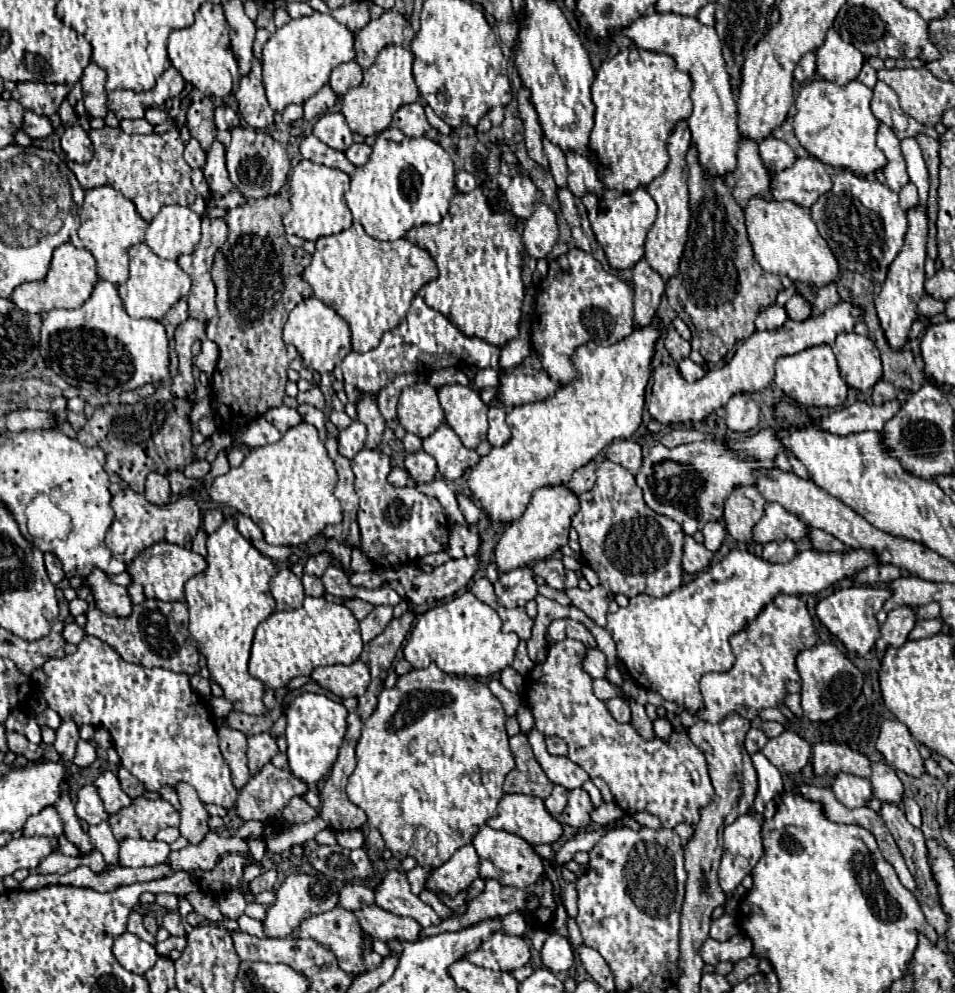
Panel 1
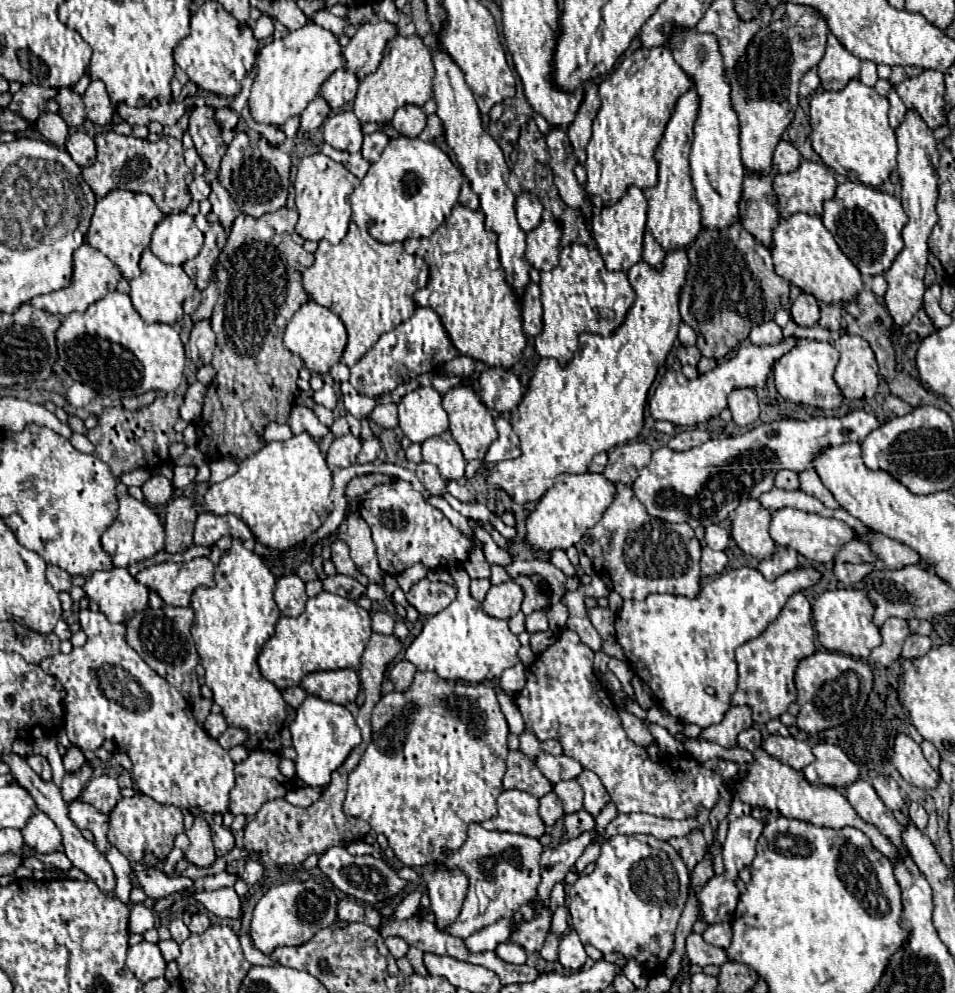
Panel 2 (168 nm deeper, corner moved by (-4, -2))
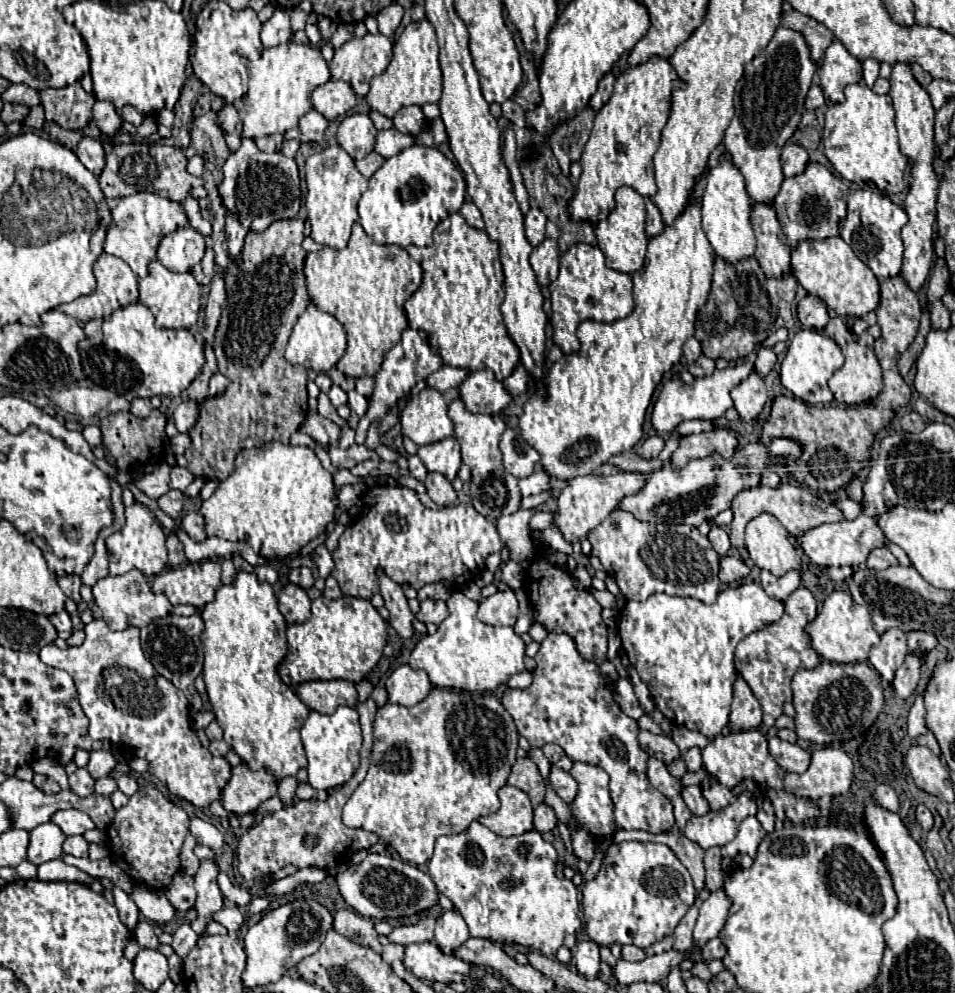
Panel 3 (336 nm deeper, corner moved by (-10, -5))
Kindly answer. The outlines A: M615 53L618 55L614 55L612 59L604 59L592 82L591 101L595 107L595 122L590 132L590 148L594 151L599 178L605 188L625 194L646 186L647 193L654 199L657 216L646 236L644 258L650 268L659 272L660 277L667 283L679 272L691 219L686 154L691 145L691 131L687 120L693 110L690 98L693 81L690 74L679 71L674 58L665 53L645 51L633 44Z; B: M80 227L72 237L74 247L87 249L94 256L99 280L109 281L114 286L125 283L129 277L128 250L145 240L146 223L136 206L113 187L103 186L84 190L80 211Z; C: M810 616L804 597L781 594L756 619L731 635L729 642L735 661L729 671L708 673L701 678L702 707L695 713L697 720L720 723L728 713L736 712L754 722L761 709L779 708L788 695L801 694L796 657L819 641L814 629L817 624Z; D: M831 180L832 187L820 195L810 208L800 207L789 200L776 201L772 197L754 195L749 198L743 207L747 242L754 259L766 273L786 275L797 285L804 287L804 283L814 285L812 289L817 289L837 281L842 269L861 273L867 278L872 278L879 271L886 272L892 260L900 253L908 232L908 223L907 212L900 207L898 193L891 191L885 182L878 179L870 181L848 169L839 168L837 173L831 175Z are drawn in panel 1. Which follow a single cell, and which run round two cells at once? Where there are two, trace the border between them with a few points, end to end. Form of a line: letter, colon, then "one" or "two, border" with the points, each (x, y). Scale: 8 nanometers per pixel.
A: two, border (686, 120), (682, 120), (671, 131), (666, 141), (668, 162), (664, 170), (646, 186)
B: one
C: one
D: two, border (809, 208), (811, 219), (819, 235), (832, 251), (842, 268)

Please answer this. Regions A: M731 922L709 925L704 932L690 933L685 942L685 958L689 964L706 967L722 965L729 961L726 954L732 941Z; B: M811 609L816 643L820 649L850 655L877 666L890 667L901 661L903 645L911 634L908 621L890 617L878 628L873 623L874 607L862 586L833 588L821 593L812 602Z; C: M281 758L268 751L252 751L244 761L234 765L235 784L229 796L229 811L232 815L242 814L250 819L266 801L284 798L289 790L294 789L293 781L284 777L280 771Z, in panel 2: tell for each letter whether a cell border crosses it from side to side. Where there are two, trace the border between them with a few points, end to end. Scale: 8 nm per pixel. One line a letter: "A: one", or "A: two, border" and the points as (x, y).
A: two, border (701, 933), (701, 936), (707, 942), (725, 950)
B: two, border (879, 628), (881, 642), (869, 653), (868, 660)
C: one

